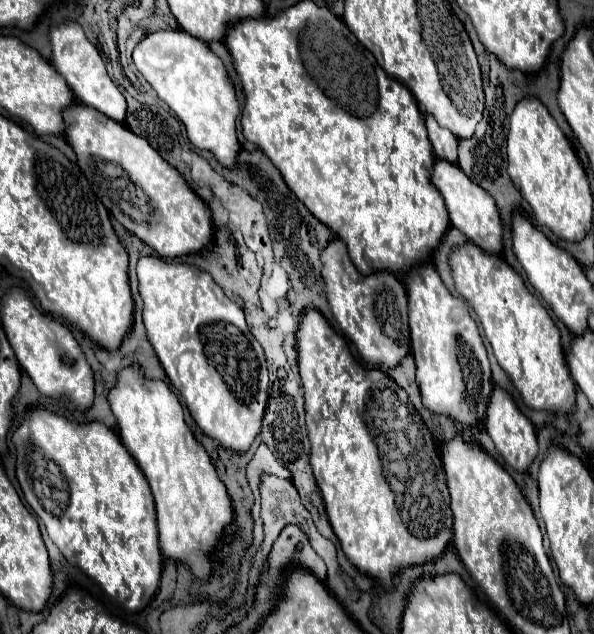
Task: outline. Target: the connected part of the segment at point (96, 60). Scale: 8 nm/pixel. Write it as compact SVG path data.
M65 21L59 23L55 27L49 29L49 41L51 41L51 51L53 51L53 67L65 77L69 89L73 91L73 95L87 107L93 107L97 111L101 111L103 115L107 115L113 121L123 121L125 119L125 111L127 111L127 103L123 93L113 85L113 81L107 75L107 67L105 61L101 59L99 51L89 43L89 39L85 37L81 25L77 21Z

